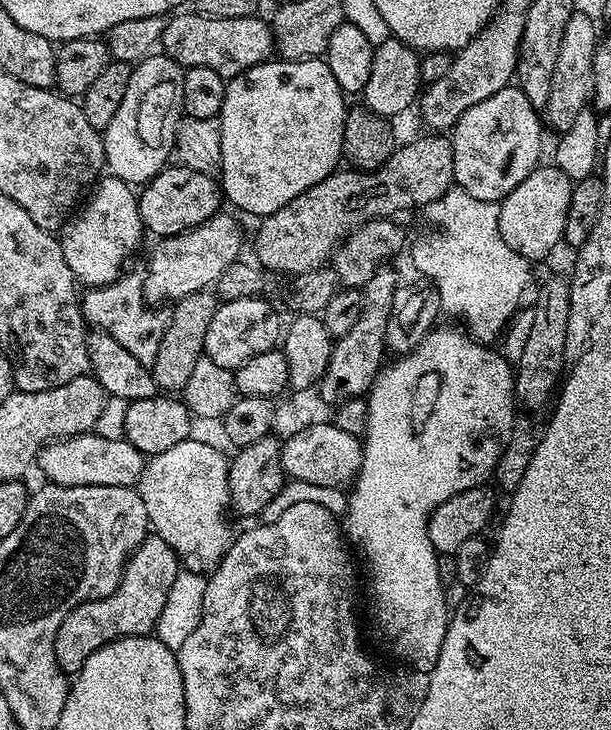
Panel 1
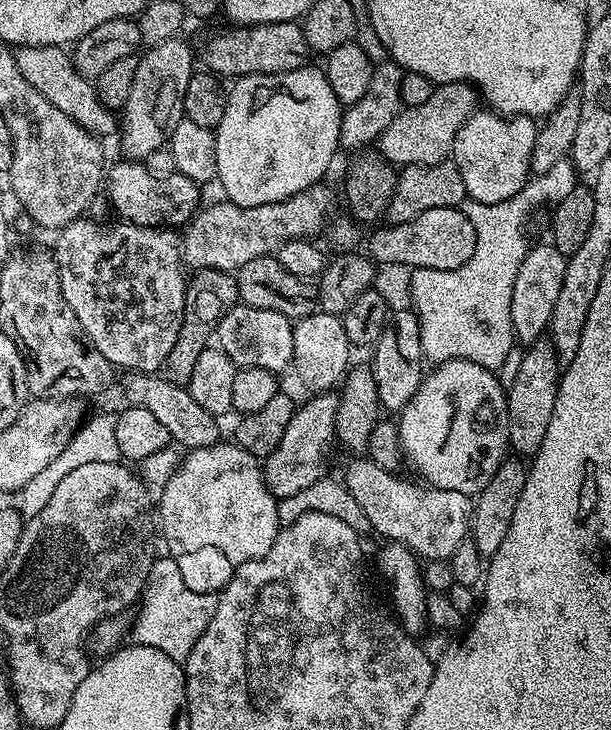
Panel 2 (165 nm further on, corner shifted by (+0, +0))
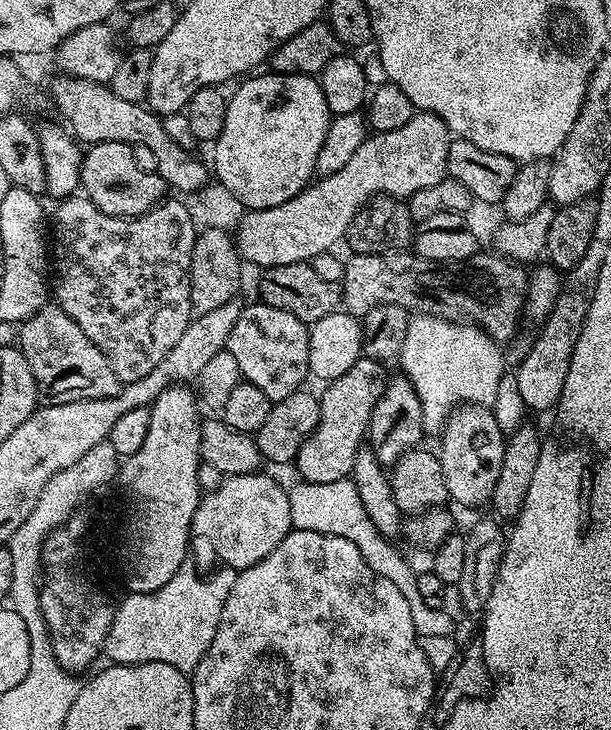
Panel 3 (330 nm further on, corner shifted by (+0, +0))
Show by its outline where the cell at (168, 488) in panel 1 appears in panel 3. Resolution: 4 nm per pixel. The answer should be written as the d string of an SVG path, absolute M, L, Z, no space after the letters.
M257 470L250 474L224 476L215 489L201 495L200 505L194 510L190 537L190 556L197 569L208 570L219 564L237 570L249 568L262 562L262 558L292 531L285 485L262 473Z

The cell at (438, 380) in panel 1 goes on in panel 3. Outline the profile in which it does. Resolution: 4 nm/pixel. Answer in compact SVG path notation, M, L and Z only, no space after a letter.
M466 404L455 409L444 423L440 438L438 455L442 474L446 474L449 497L460 504L487 505L494 494L494 486L498 486L498 470L502 470L506 443L506 433L498 426L491 407Z

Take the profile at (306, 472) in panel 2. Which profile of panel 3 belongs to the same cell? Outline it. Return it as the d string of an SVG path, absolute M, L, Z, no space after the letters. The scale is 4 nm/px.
M358 359L350 370L331 381L324 393L319 393L320 421L310 438L302 442L294 461L294 469L300 475L297 477L303 483L338 482L351 477L354 458L365 443L370 418L384 393L384 368L385 365L379 360Z

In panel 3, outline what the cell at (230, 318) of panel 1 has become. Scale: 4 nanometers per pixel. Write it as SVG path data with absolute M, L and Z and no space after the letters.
M255 302L241 307L238 322L230 330L227 351L234 354L238 361L238 370L247 383L258 386L266 398L273 402L290 398L290 394L305 387L304 379L309 379L310 342L309 325L303 324L294 314L278 310L263 302Z

